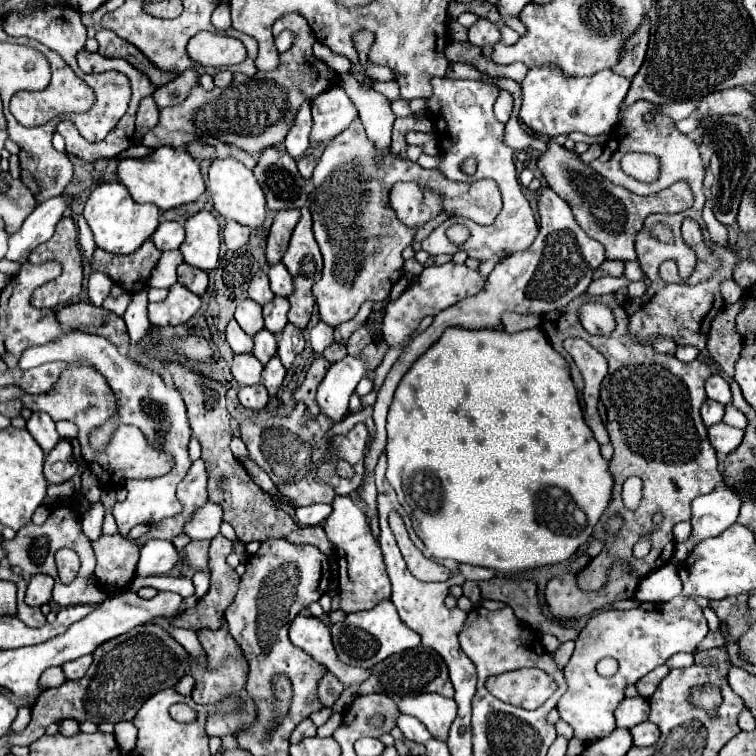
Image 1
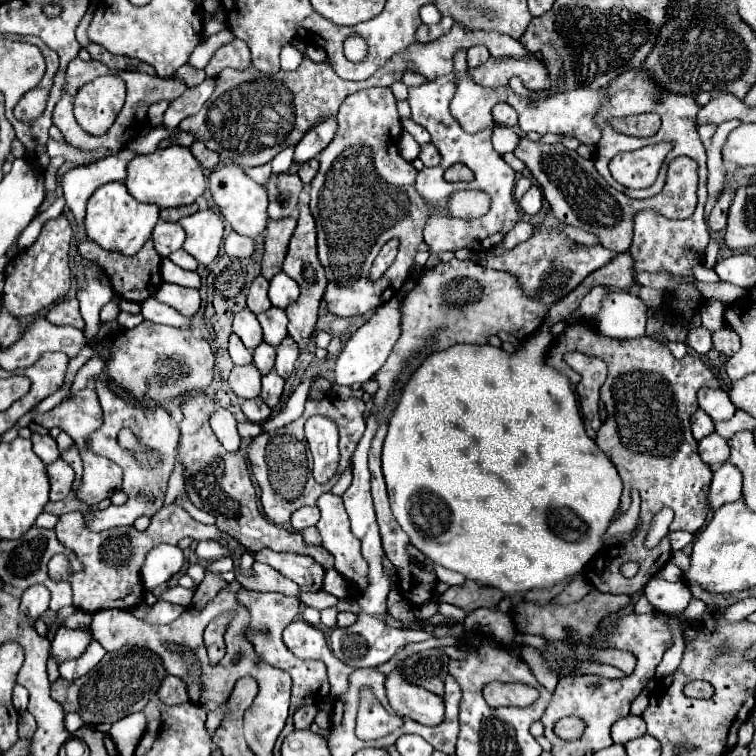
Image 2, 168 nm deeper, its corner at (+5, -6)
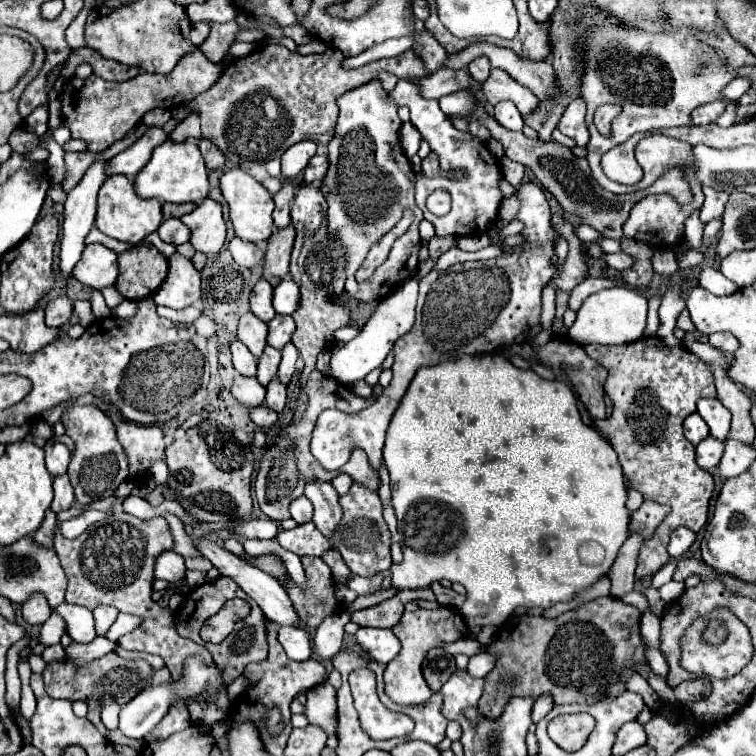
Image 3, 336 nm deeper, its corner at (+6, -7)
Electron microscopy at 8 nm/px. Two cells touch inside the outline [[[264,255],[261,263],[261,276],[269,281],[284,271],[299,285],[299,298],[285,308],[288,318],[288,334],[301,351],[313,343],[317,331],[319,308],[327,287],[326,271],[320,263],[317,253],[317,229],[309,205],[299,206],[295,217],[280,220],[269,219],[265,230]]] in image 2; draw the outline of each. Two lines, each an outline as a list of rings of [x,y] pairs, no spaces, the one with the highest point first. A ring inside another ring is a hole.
[[[309,205],[299,206],[296,229],[290,239],[286,257],[283,262],[283,271],[299,285],[299,298],[285,308],[288,318],[288,334],[293,338],[301,351],[313,343],[313,335],[317,331],[319,308],[327,287],[326,271],[320,263],[317,253],[317,229]]]
[[[297,217],[280,220],[269,219],[265,230],[264,255],[261,263],[261,276],[269,281],[283,271],[283,262],[290,239],[296,229]]]

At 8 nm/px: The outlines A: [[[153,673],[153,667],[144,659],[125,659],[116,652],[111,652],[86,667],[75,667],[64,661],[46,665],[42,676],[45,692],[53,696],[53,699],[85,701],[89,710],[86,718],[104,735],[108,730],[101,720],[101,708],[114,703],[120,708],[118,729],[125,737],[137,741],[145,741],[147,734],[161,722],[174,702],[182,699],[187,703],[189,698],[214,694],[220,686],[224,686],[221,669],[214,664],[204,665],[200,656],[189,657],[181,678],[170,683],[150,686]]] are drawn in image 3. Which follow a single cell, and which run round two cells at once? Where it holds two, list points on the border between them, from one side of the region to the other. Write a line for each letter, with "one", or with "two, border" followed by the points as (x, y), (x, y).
A: two, border (149, 686), (147, 685), (120, 708)

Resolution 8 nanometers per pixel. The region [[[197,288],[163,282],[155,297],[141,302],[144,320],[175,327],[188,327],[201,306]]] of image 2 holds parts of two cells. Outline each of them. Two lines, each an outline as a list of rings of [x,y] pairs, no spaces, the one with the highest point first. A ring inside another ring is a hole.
[[[163,282],[155,294],[155,299],[158,302],[167,304],[167,306],[172,306],[172,308],[178,310],[179,314],[193,317],[201,306],[201,297],[198,291],[197,288],[188,288],[179,284]]]
[[[155,297],[141,302],[141,316],[144,320],[150,320],[150,322],[175,327],[188,327],[192,320],[191,317],[179,314],[178,310],[175,310],[172,306],[158,302]]]

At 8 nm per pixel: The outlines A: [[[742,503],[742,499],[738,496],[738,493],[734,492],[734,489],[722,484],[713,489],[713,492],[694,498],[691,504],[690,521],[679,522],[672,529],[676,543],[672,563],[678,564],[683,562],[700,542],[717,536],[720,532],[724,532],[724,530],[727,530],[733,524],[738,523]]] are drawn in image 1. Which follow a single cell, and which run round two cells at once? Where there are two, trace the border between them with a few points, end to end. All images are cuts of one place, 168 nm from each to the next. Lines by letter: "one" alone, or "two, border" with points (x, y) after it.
A: two, border (690, 521), (691, 530), (688, 538), (676, 543)

